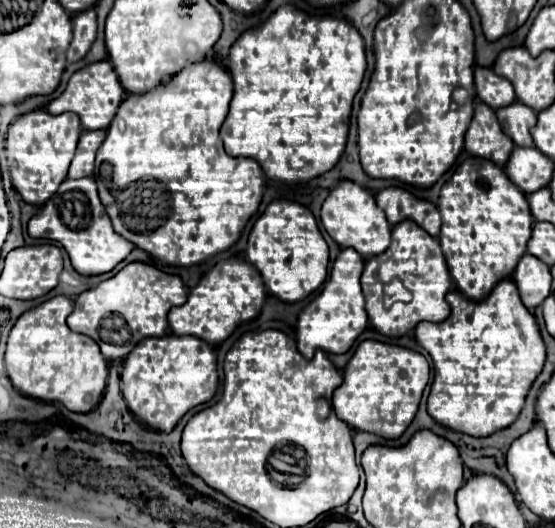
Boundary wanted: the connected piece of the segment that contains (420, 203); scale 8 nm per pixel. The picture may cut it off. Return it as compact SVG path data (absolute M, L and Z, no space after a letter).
M400 187L382 189L376 195L376 203L386 213L390 225L410 219L410 221L418 223L422 229L426 229L432 237L436 237L440 233L440 213L438 213L436 205L414 197L406 189L400 189Z

